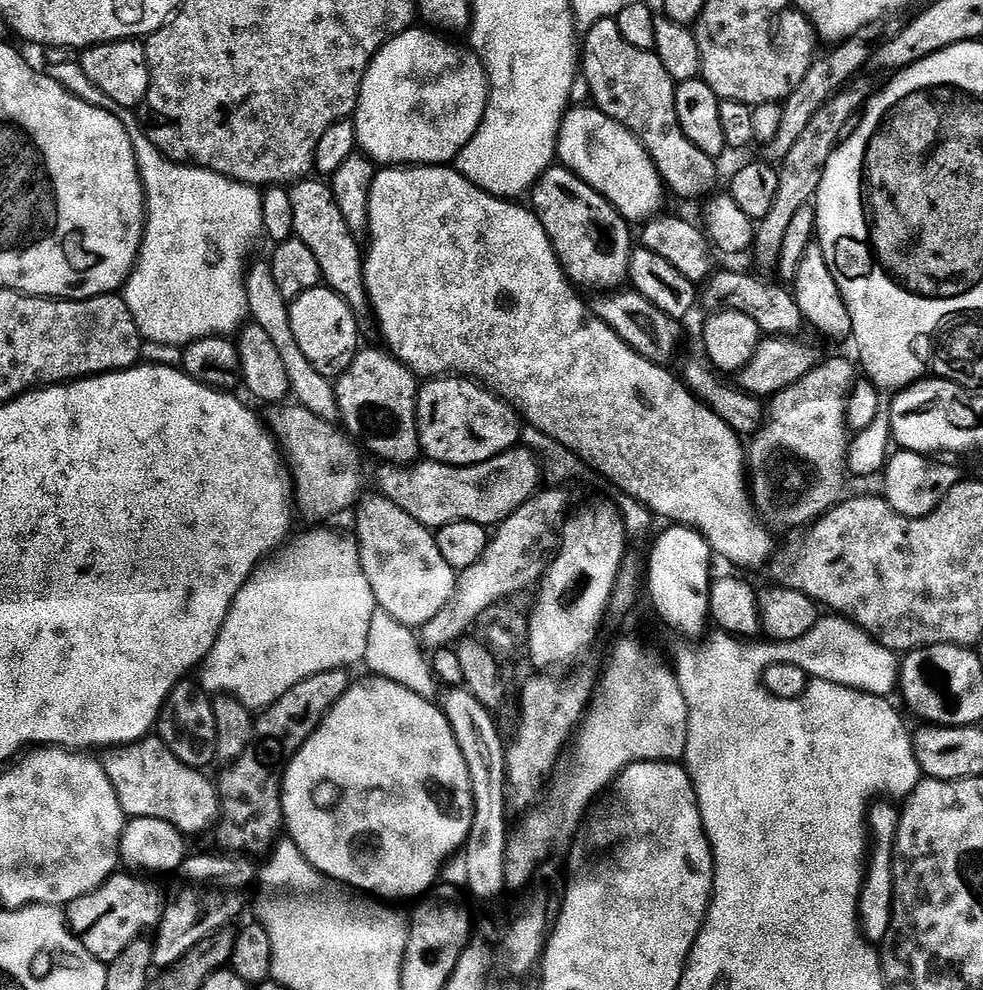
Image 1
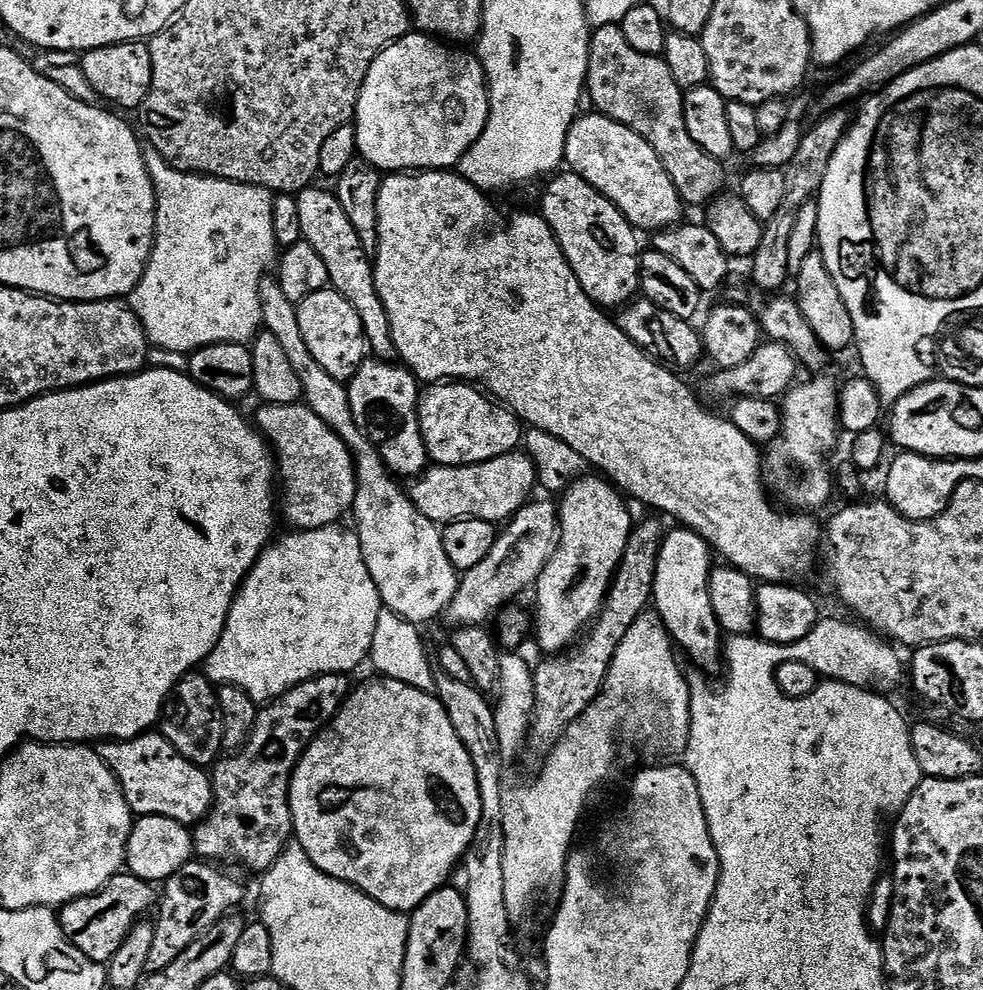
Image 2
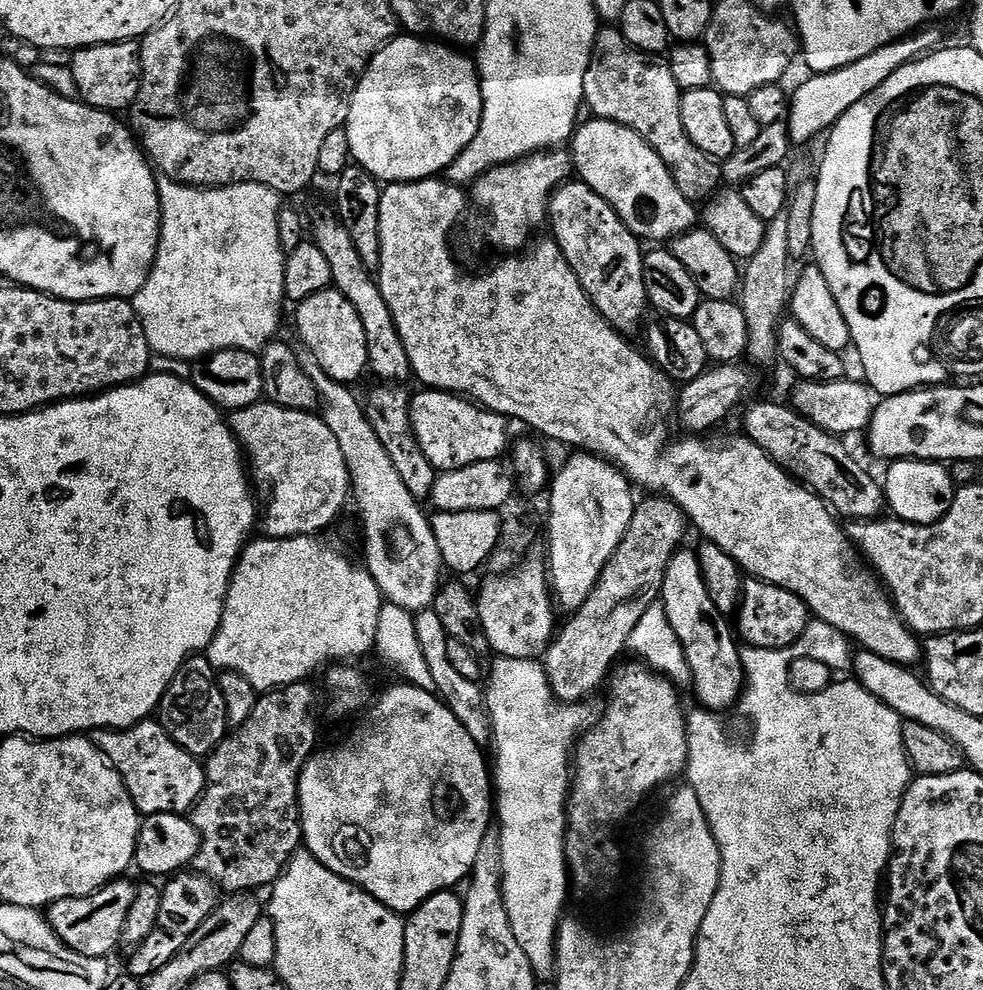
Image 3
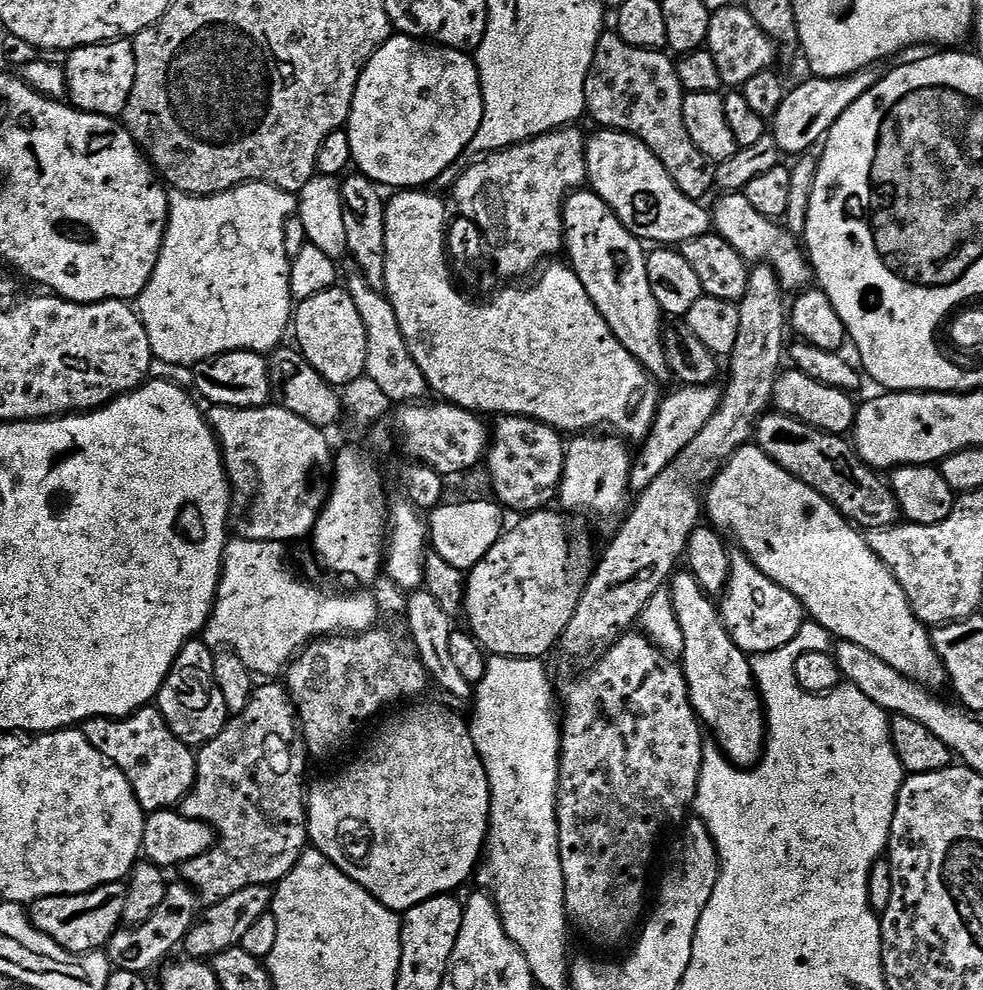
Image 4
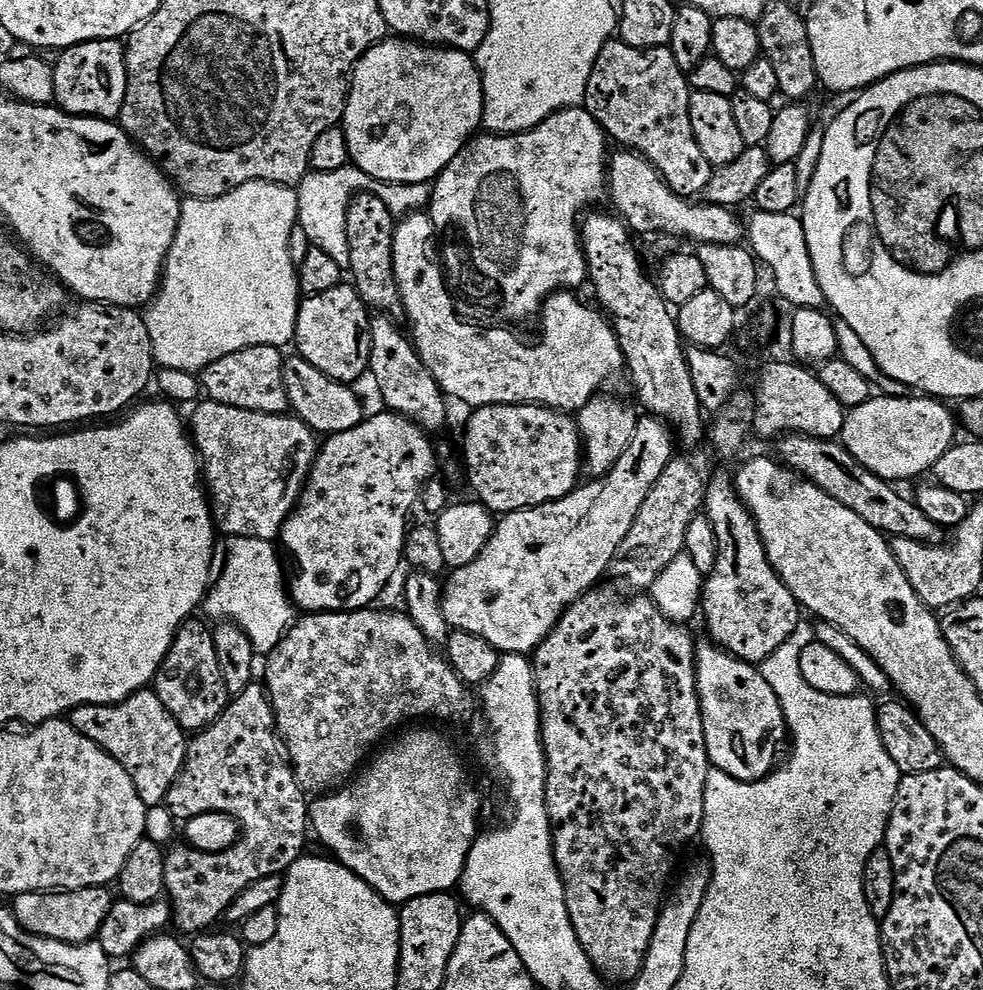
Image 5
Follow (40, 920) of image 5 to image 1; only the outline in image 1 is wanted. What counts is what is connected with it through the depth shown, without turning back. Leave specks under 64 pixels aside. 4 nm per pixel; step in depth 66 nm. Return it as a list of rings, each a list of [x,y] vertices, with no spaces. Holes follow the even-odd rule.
[[[136,874],[120,875],[112,875],[102,886],[98,886],[90,894],[82,894],[82,898],[74,898],[74,902],[66,906],[68,927],[82,942],[82,946],[86,946],[90,955],[106,966],[114,958],[118,958],[122,950],[126,950],[126,946],[160,925],[166,903],[165,893],[160,893],[158,885],[151,884],[148,880],[139,880],[136,877],[139,875]]]

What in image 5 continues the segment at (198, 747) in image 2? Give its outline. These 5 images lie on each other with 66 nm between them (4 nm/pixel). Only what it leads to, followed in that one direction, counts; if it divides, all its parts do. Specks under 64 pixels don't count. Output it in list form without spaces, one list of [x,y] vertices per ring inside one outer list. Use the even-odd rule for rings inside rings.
[[[189,618],[184,621],[184,625],[176,631],[174,642],[166,654],[166,658],[160,663],[160,669],[156,671],[154,681],[154,690],[170,710],[170,714],[180,723],[185,733],[195,734],[201,732],[204,728],[210,727],[216,719],[226,710],[230,699],[226,690],[226,682],[222,682],[222,670],[218,667],[218,654],[214,650],[214,642],[209,625],[203,619]]]

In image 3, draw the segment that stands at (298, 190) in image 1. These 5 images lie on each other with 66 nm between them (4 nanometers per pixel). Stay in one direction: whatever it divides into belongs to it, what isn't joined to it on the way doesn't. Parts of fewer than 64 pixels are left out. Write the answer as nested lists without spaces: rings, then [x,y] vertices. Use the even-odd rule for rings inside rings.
[[[331,207],[328,208],[316,208],[312,212],[312,222],[310,218],[311,243],[316,244],[318,250],[322,250],[322,255],[326,257],[326,262],[330,262],[335,291],[342,293],[346,302],[350,302],[350,306],[354,306],[354,310],[358,310],[358,318],[362,318],[362,330],[366,330],[366,350],[371,375],[376,375],[377,381],[387,382],[393,386],[399,385],[404,382],[404,379],[412,376],[412,367],[410,358],[406,358],[406,346],[402,346],[398,326],[394,326],[394,314],[390,310],[390,306],[386,306],[386,298],[382,298],[382,290],[373,269],[368,268],[366,262],[362,262],[362,254],[358,254],[358,249],[354,246],[354,238],[350,238],[350,230],[346,230],[346,226],[341,222],[337,213]]]

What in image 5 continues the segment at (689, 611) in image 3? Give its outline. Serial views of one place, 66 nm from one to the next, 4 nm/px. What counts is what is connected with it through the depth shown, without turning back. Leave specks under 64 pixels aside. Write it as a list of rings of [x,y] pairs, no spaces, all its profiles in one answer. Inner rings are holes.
[[[697,643],[696,689],[709,765],[739,780],[763,780],[769,776],[781,759],[780,747],[789,743],[790,733],[782,702],[770,690],[770,682],[766,682],[759,667],[730,655],[718,644]]]

